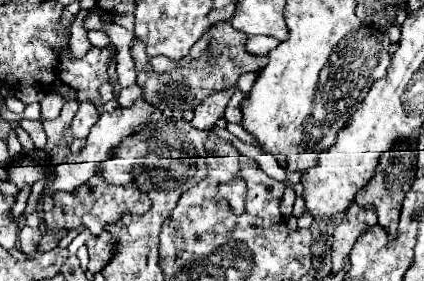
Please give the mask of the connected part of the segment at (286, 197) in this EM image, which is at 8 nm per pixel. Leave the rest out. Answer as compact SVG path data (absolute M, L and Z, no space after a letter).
M287 187L281 200L281 214L283 214L284 218L287 218L292 213L295 200L295 191L292 191L289 187Z

